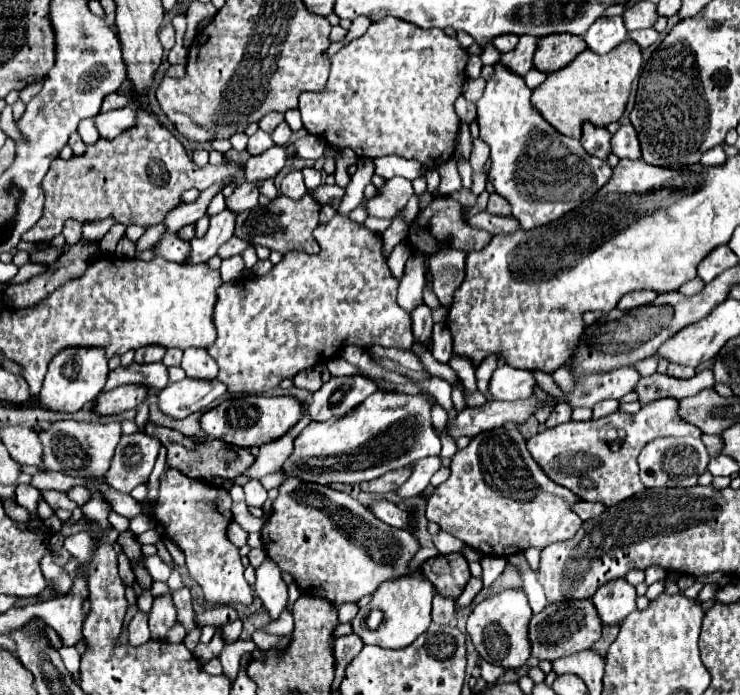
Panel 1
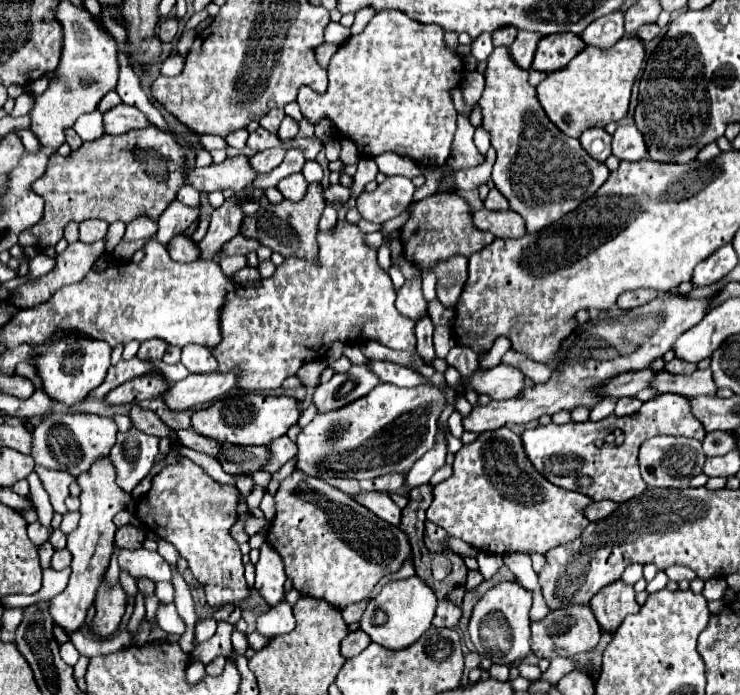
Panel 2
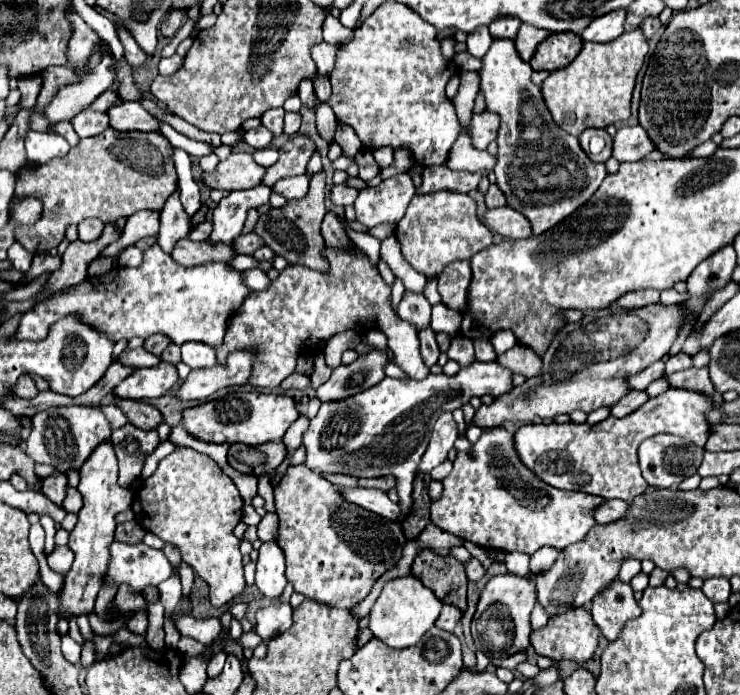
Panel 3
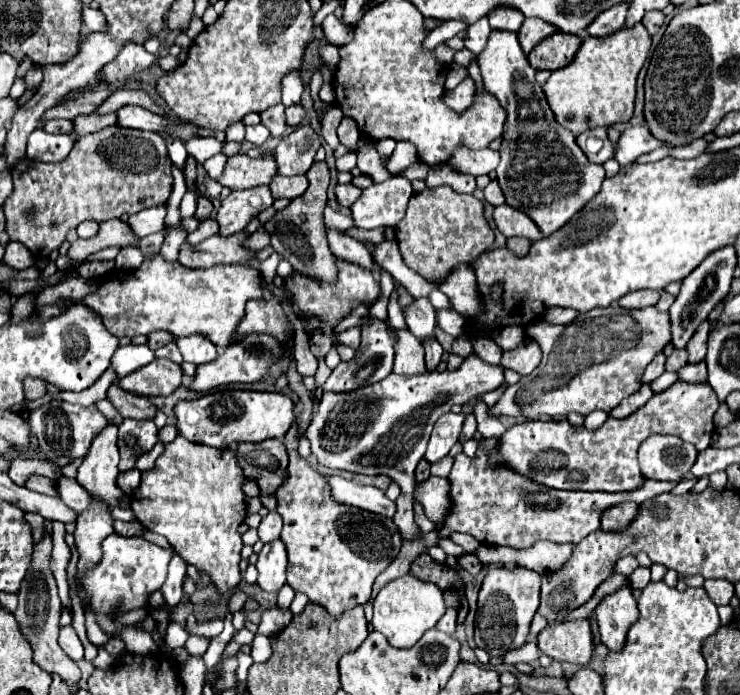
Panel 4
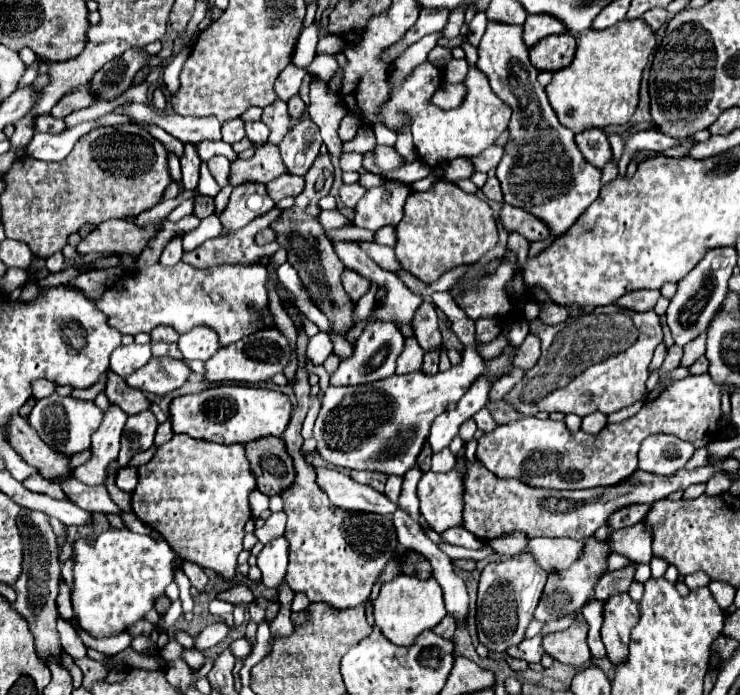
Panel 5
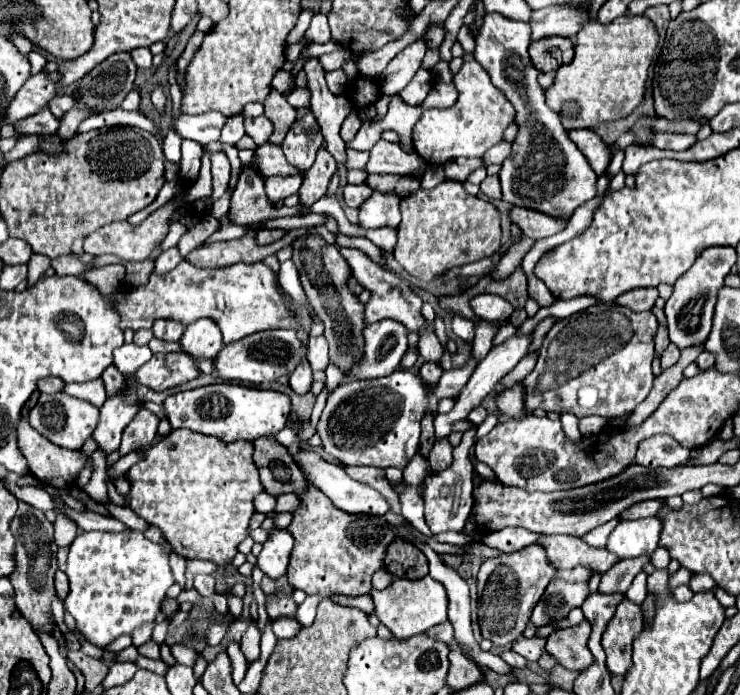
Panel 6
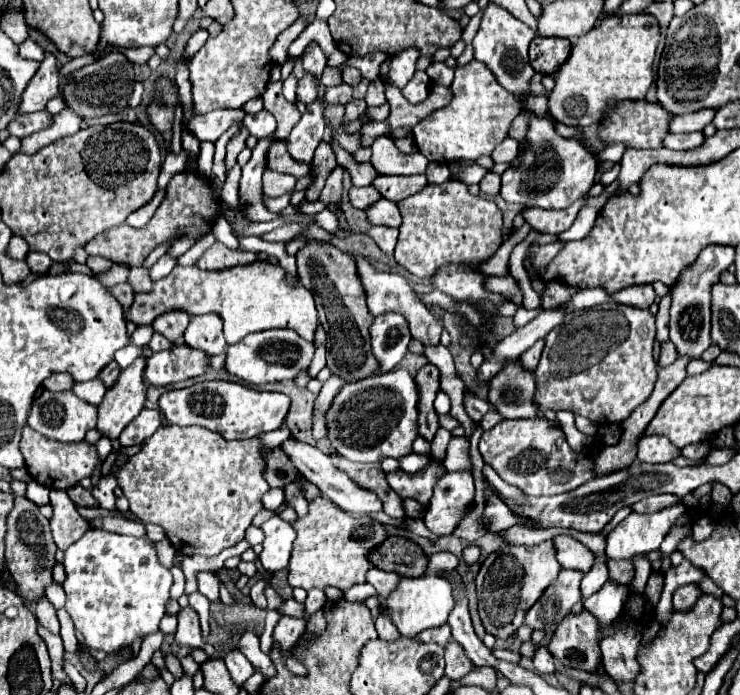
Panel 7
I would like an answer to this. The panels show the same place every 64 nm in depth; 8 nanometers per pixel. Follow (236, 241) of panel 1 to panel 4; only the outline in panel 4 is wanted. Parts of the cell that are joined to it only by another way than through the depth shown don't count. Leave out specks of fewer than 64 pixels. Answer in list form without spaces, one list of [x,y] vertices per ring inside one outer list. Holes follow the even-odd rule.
[[[260,228],[260,230],[256,230],[254,234],[250,234],[250,240],[246,240],[246,248],[262,250],[262,248],[268,246],[268,242],[270,242],[270,238],[268,238],[266,232],[262,232],[262,228]]]

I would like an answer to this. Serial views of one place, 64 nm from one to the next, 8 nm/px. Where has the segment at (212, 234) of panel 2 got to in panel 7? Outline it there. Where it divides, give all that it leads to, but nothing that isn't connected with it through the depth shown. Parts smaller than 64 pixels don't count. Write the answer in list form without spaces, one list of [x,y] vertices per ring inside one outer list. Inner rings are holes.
[[[274,138],[258,140],[256,148],[252,150],[250,162],[242,168],[238,208],[244,214],[244,218],[250,222],[266,222],[266,220],[276,220],[280,216],[266,208],[262,196],[262,172],[266,170],[266,150],[270,142],[274,142]]]

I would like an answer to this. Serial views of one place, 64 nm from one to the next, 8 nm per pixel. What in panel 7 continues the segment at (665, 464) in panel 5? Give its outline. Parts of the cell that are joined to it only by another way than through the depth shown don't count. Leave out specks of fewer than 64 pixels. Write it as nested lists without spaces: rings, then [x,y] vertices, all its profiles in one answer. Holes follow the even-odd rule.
[[[644,436],[638,442],[636,458],[640,462],[662,464],[662,462],[672,462],[678,456],[682,456],[680,448],[676,448],[666,436]]]

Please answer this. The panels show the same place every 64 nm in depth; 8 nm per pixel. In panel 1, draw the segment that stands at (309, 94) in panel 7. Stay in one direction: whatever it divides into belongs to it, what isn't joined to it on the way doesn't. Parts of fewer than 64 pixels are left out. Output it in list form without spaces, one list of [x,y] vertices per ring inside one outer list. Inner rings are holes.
[[[282,122],[272,134],[270,134],[270,138],[274,140],[274,144],[276,146],[286,146],[288,144],[288,140],[292,138],[292,130],[288,128],[288,124],[286,122]]]

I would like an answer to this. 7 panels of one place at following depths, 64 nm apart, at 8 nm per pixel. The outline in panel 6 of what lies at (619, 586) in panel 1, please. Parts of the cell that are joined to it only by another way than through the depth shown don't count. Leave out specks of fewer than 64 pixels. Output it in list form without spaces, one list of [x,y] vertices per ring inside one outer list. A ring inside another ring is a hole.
[[[624,598],[614,612],[614,620],[602,634],[602,646],[606,650],[606,666],[612,674],[624,676],[632,664],[632,640],[644,628],[642,608]]]

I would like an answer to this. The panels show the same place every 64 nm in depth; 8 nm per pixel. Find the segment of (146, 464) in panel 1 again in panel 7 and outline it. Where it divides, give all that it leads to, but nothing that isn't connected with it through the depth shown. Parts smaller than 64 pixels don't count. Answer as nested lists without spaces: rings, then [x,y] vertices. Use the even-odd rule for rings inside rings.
[[[144,408],[144,410],[126,426],[126,430],[122,430],[122,434],[120,434],[120,444],[122,444],[124,448],[128,448],[128,446],[140,446],[144,440],[148,440],[148,438],[158,430],[160,424],[162,424],[160,412]]]

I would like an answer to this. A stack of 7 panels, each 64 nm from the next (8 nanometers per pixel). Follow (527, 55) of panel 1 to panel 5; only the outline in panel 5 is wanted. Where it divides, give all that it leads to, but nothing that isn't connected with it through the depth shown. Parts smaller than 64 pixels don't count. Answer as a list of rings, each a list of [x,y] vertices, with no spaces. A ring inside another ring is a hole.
[[[534,14],[534,16],[528,16],[526,22],[524,22],[524,40],[526,40],[526,46],[532,48],[538,40],[546,38],[546,36],[552,36],[552,34],[564,34],[566,28],[552,16],[546,16],[546,14]]]

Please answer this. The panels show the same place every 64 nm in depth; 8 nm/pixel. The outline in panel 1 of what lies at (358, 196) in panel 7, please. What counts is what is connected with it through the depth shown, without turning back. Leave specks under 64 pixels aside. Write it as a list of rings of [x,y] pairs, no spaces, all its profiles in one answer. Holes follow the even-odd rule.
[[[320,184],[314,192],[312,192],[314,200],[318,204],[328,204],[328,202],[340,202],[344,196],[344,188],[340,186],[328,186],[328,184]]]

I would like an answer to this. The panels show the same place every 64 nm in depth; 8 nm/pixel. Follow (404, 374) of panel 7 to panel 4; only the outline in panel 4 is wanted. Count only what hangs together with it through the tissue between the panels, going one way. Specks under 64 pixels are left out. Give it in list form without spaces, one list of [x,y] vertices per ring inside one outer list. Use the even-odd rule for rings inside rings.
[[[434,288],[434,290],[428,294],[428,300],[432,302],[434,308],[452,308],[450,300],[448,300],[442,292],[438,292],[438,288]],[[476,354],[468,356],[454,372],[426,372],[422,376],[390,374],[386,380],[360,388],[358,392],[326,392],[306,430],[306,438],[310,440],[310,450],[320,466],[352,474],[390,476],[402,490],[396,498],[398,512],[394,514],[394,522],[400,528],[402,538],[412,540],[420,536],[420,528],[414,522],[412,512],[416,484],[414,470],[426,452],[434,422],[444,412],[452,410],[452,406],[462,406],[484,392],[498,390],[504,384],[504,368],[486,364]]]

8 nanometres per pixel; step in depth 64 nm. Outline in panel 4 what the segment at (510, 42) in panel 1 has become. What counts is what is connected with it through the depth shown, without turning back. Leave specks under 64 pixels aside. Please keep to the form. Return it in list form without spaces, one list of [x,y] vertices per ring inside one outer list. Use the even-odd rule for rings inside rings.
[[[496,8],[494,12],[490,12],[488,20],[490,20],[492,30],[518,32],[520,24],[524,22],[524,16],[520,12],[516,12],[514,8]]]

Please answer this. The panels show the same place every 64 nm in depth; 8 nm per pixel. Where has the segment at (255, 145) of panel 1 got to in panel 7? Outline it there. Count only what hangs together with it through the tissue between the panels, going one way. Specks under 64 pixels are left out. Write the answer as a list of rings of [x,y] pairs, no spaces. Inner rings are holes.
[[[258,112],[258,114],[246,114],[244,116],[244,126],[250,132],[250,136],[262,140],[262,138],[270,138],[276,130],[276,120],[270,112]]]

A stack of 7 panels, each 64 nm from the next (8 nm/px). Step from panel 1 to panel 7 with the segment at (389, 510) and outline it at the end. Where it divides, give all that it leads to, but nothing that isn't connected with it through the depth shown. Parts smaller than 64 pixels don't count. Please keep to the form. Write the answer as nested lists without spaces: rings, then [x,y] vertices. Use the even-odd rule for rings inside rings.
[[[294,438],[286,440],[286,442],[282,444],[282,448],[284,448],[284,452],[290,456],[290,460],[294,462],[294,466],[302,472],[302,476],[304,476],[308,482],[316,484],[316,486],[320,488],[320,492],[322,492],[326,498],[330,498],[336,506],[340,506],[342,510],[346,510],[346,512],[350,512],[350,514],[356,514],[356,516],[362,516],[362,514],[368,514],[368,512],[380,512],[380,510],[382,510],[382,500],[378,500],[378,496],[374,496],[374,492],[364,490],[364,488],[360,488],[358,484],[354,484],[342,470],[338,470],[338,468],[332,464],[330,456],[322,454],[318,448],[308,446],[308,444],[304,444],[304,442],[298,442],[298,440],[294,440]]]

